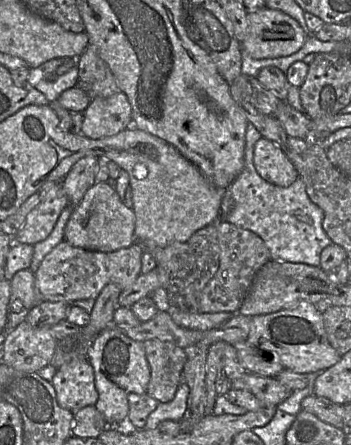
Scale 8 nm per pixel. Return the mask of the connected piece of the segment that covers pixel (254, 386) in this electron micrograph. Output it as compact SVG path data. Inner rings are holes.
M249 372L231 381L230 386L232 389L251 392L263 407L278 406L295 391L289 390L276 377L262 377Z

